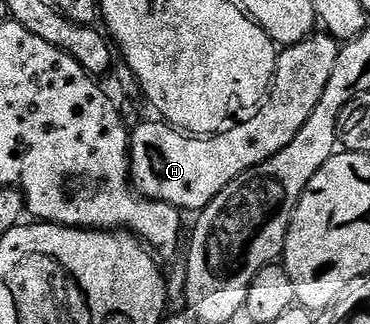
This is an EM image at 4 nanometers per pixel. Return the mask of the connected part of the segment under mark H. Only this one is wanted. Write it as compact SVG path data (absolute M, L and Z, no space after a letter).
M314 34L303 42L288 45L278 55L277 72L267 99L257 110L261 112L254 111L250 120L234 123L228 130L204 137L186 134L156 119L146 119L136 125L129 138L129 174L133 187L148 200L170 204L185 214L200 213L215 197L223 194L239 174L279 154L279 150L303 130L307 118L311 118L311 110L315 110L319 98L323 98L331 70L335 70L338 51L338 41L328 34Z

